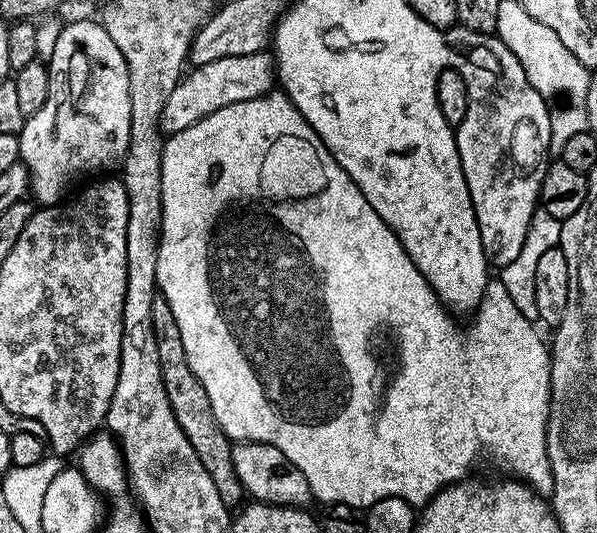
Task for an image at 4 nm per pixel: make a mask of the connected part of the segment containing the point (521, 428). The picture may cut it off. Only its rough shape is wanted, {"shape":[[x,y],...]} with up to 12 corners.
{"shape":[[282,92],[161,156],[158,293],[235,442],[550,495],[551,351],[468,330]]}

